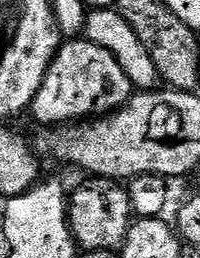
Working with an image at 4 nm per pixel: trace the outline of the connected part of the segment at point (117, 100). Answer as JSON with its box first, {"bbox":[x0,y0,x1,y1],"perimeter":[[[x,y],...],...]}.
{"bbox":[30,40,134,124],"perimeter":[[[68,40],[61,45],[56,59],[50,64],[50,68],[44,77],[42,88],[36,94],[30,107],[33,114],[40,122],[56,122],[55,124],[72,124],[77,120],[87,119],[89,116],[103,116],[111,111],[119,110],[127,103],[134,93],[134,87],[130,76],[118,64],[118,60],[106,48],[99,46],[97,42],[89,40]]]}

